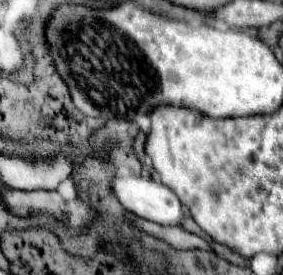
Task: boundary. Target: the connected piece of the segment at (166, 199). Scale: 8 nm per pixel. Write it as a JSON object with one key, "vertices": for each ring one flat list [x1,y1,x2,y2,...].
{"vertices":[[115,176,111,180,111,190,127,212,149,222,179,224,187,214,187,208,177,200,177,196,167,186,151,178]]}

